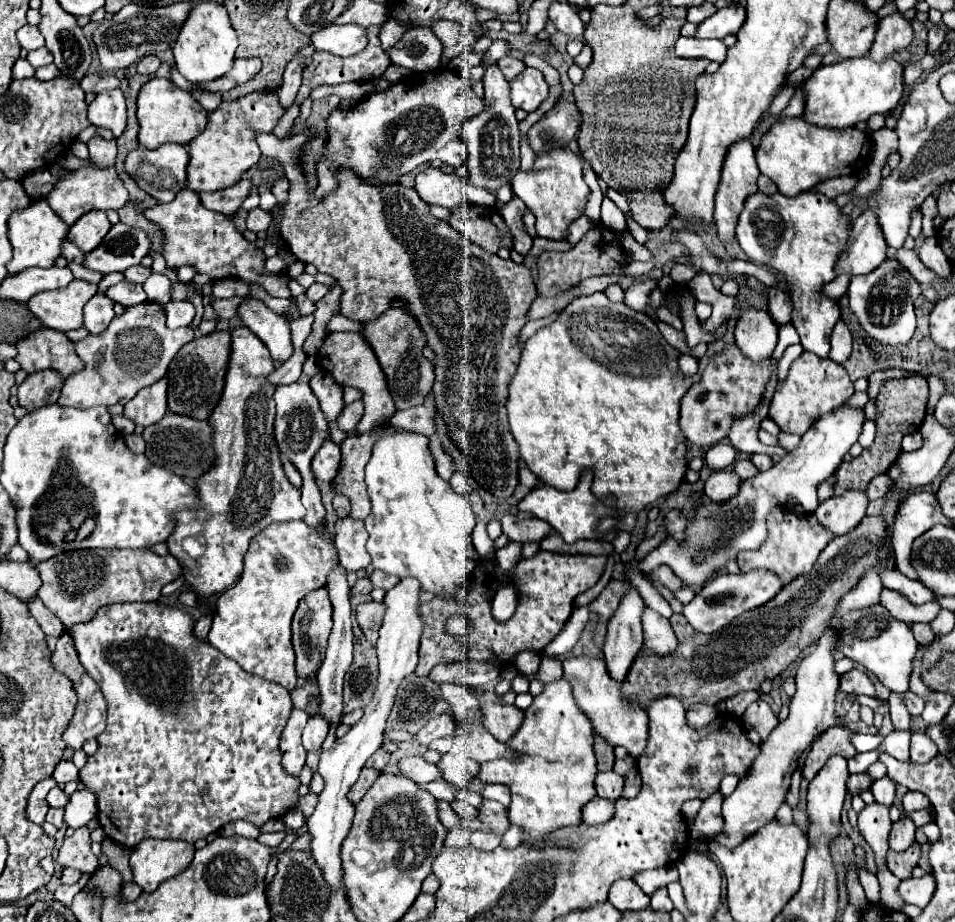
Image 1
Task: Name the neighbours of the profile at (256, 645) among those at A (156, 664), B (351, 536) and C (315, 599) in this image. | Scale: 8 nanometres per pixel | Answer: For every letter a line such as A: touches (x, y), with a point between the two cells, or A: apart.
A: touches (244, 669)
B: touches (336, 549)
C: touches (291, 629)

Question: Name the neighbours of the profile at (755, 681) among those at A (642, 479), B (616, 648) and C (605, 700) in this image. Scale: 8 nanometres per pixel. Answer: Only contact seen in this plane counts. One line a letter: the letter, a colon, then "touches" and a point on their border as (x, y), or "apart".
A: apart
B: touches (630, 666)
C: touches (629, 698)

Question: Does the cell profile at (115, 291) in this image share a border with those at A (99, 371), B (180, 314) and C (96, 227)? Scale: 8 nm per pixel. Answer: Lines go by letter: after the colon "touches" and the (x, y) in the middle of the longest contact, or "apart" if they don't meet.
A: touches (135, 305)
B: apart
C: apart

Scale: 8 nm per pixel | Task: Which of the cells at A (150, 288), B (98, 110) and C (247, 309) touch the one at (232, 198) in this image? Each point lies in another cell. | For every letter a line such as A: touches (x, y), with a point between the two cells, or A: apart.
A: apart
B: apart
C: apart

